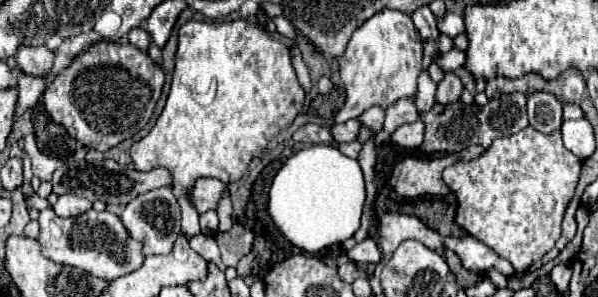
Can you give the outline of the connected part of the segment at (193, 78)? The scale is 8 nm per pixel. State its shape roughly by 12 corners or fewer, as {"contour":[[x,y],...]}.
{"contour":[[246,19],[180,27],[172,89],[132,145],[182,233],[198,177],[238,181],[306,91]]}

